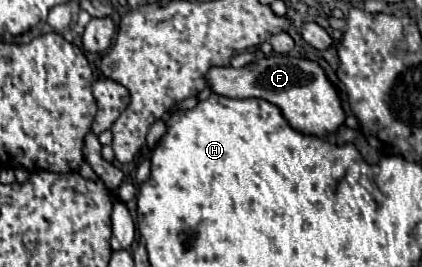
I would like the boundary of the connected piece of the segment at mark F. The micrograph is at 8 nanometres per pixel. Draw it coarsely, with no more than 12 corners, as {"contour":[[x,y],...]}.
{"contour":[[262,58],[210,68],[220,96],[262,98],[290,126],[324,136],[344,124],[316,62]]}

